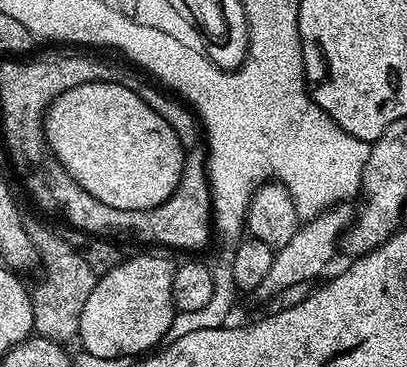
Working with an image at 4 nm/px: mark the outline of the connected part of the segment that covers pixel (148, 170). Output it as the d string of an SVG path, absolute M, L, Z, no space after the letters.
M83 82L62 92L44 115L44 135L62 168L110 208L161 206L184 175L186 151L174 128L142 96L117 82Z

